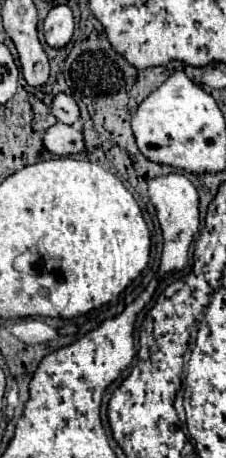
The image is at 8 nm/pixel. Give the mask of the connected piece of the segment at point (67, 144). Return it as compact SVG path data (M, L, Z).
M56 123L52 127L48 127L44 131L44 147L54 153L54 155L72 155L72 153L80 153L84 149L82 143L82 131L72 127L72 125L64 125L64 123Z

